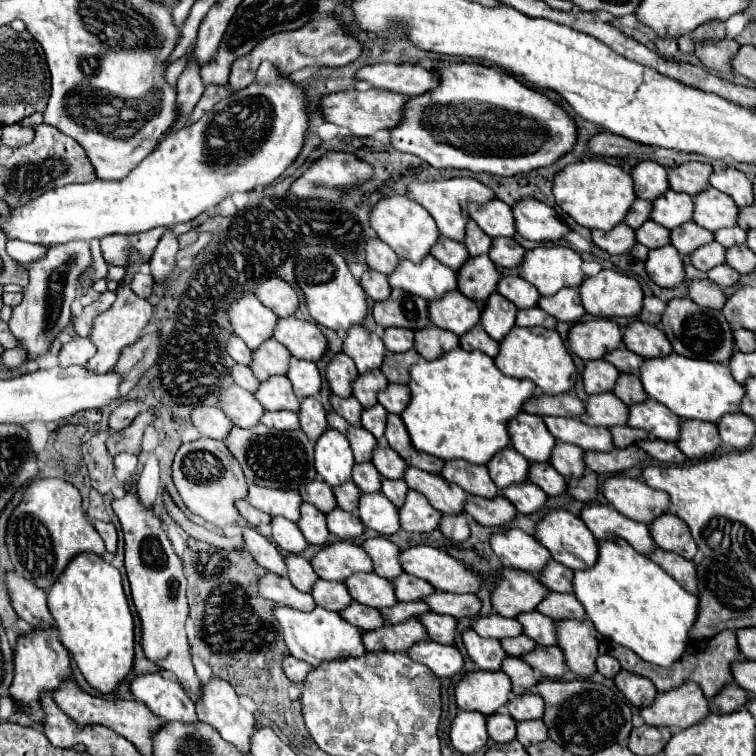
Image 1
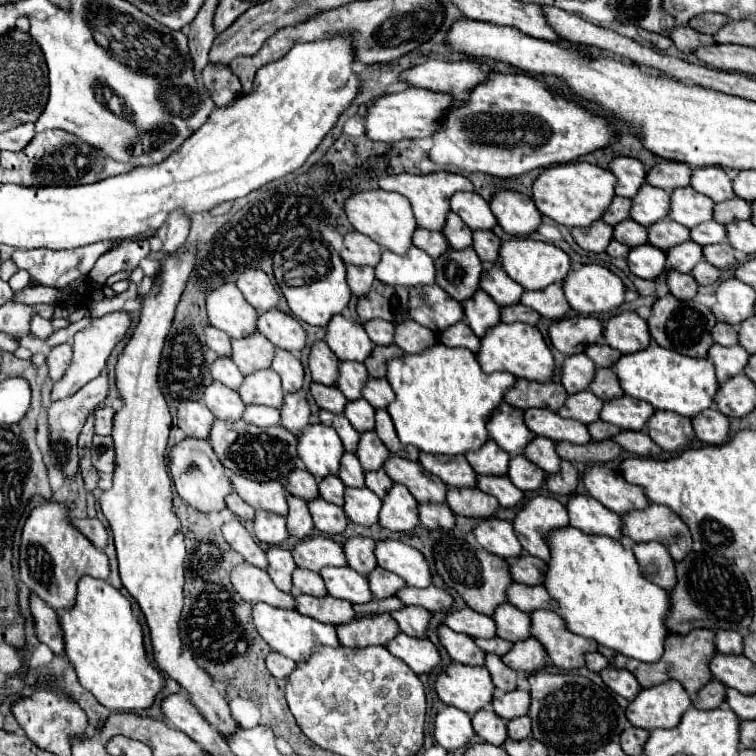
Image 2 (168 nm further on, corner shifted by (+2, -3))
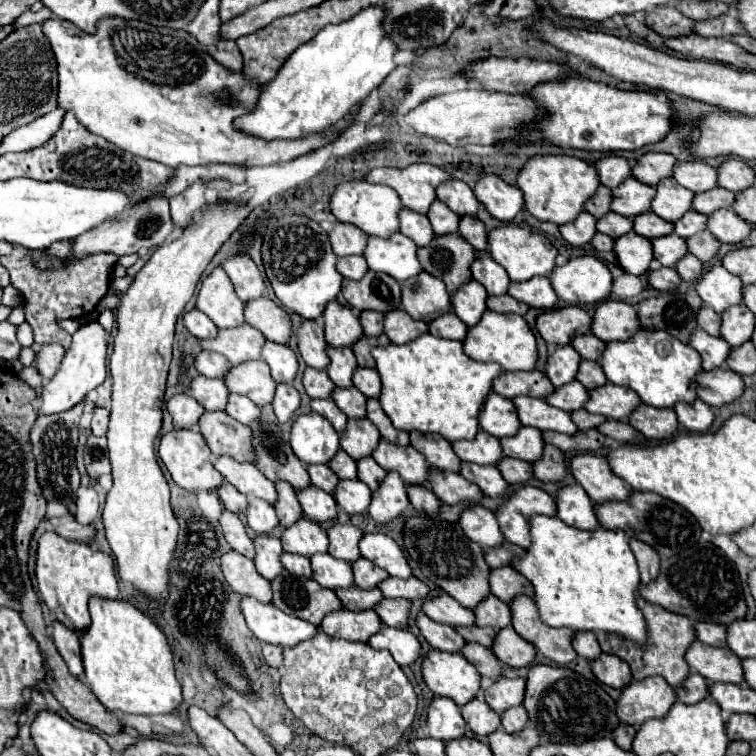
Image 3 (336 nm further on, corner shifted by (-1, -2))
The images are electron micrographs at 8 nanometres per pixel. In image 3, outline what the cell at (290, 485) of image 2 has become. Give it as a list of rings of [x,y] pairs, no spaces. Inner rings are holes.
[[[259,420],[251,424],[253,434],[257,434],[257,462],[255,466],[271,482],[289,482],[293,488],[301,490],[311,486],[307,468],[293,454],[289,444],[289,432],[281,430],[279,424]]]

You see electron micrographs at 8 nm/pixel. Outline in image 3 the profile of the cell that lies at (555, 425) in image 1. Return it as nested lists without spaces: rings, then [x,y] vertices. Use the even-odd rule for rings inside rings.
[[[521,396],[517,400],[513,398],[513,404],[517,408],[517,414],[523,426],[533,426],[533,428],[539,428],[541,432],[553,430],[553,432],[563,432],[563,434],[575,434],[579,430],[575,422],[571,420],[569,412],[557,410],[543,400]]]

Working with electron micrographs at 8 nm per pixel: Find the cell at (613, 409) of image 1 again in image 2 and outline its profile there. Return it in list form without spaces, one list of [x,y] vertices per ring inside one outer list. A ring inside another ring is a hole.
[[[580,391],[566,397],[566,403],[556,411],[560,417],[570,417],[576,421],[582,421],[584,425],[598,419],[598,413],[602,409],[602,399],[598,399],[592,391]]]

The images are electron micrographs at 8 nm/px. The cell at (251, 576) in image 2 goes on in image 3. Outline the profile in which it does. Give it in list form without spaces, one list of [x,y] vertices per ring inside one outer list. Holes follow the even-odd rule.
[[[227,552],[221,558],[221,568],[233,592],[241,596],[253,596],[263,604],[269,604],[273,600],[271,582],[265,580],[261,574],[257,574],[253,560],[237,552]]]

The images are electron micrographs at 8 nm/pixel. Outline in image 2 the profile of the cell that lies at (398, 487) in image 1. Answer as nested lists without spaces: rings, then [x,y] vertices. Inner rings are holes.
[[[378,469],[378,471],[368,471],[364,475],[364,481],[366,481],[366,487],[370,491],[374,491],[380,499],[390,491],[390,485],[392,485],[392,479],[386,475],[386,471]]]

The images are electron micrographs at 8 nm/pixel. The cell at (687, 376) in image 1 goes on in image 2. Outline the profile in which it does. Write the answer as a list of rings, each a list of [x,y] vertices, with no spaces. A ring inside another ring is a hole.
[[[650,343],[638,353],[620,355],[614,365],[614,373],[626,395],[648,401],[654,409],[674,411],[684,417],[694,417],[700,411],[714,407],[714,395],[718,391],[716,371],[710,359],[694,359],[678,351],[670,351],[656,343]]]

